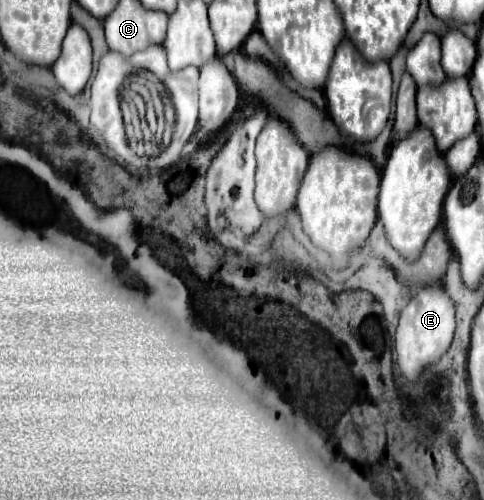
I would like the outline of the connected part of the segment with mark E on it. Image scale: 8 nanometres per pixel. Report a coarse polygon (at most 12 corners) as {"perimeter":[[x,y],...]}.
{"perimeter":[[441,284],[403,308],[397,364],[409,384],[451,346],[455,308]]}

